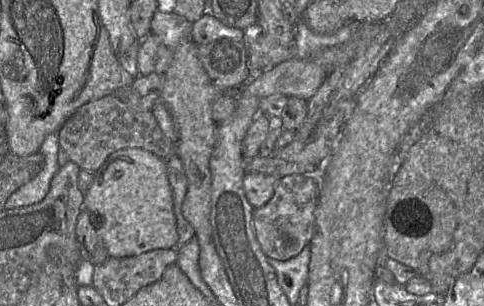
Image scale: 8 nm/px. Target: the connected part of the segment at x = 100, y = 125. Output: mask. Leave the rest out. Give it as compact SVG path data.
M115 95L81 106L56 133L61 149L80 170L96 172L115 151L140 148L162 159L176 157L175 141L169 139L150 111L135 111Z

